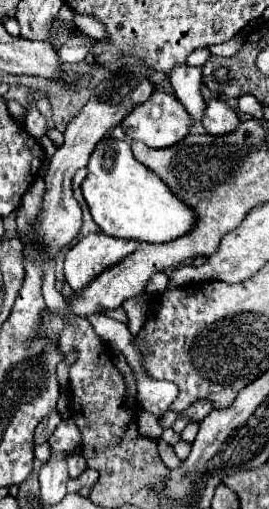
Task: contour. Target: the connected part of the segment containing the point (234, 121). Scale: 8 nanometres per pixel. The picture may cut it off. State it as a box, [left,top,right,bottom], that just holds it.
[203,99,239,135]

